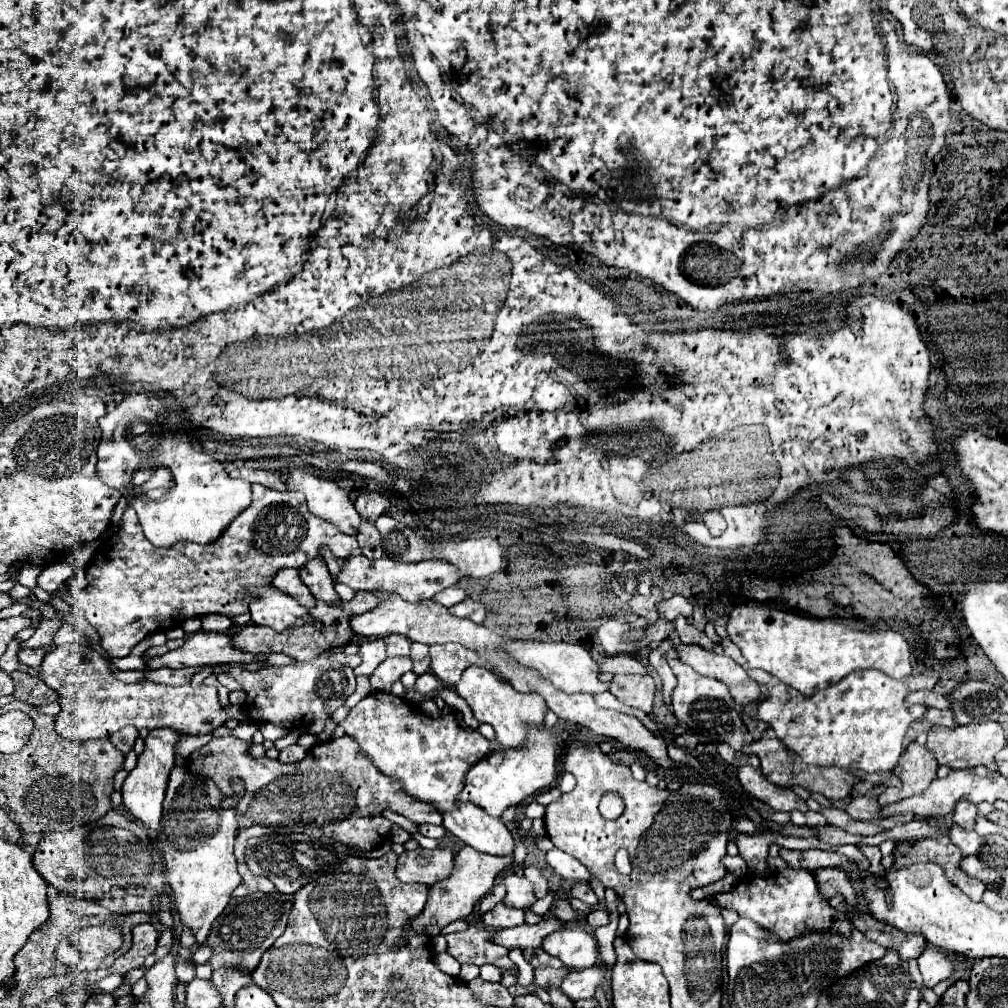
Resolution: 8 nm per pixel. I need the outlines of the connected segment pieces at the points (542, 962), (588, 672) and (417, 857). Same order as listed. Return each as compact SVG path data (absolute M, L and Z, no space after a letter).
M542 947L524 949L522 955L524 955L524 959L534 967L534 979L532 979L532 983L526 985L526 987L522 987L522 985L518 985L518 983L512 985L512 987L508 987L508 991L510 991L514 997L534 995L538 987L542 987L542 989L546 989L546 991L548 991L550 987L554 987L554 989L558 989L558 991L562 993L560 981L564 981L566 973L570 973L572 969L568 969L568 967L566 967L562 961L558 961L556 957L544 953Z
M510 641L504 647L518 663L524 667L538 669L544 677L548 677L558 689L566 693L602 693L610 689L610 683L600 681L600 669L594 665L594 659L582 645L570 645L570 643L538 643L538 641Z
M414 849L404 851L398 857L396 875L404 883L424 883L432 887L436 881L452 875L454 869L454 851L450 849Z

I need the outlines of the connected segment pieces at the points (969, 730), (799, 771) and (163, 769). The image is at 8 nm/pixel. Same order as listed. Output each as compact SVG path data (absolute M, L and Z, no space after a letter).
M988 721L988 723L968 723L968 725L960 725L956 729L948 729L948 727L932 727L928 731L928 749L936 753L936 761L940 765L948 765L950 769L966 769L966 767L978 767L984 765L990 771L996 771L996 761L994 755L1006 745L1004 739L1004 731L1000 727L1000 723L996 721Z
M766 729L762 733L762 737L758 741L752 741L750 745L742 747L744 753L754 753L758 755L760 759L760 769L764 773L764 777L768 781L772 781L774 785L780 785L780 787L794 787L794 785L800 785L808 791L816 791L816 793L822 793L826 799L830 801L836 801L836 799L844 799L846 795L850 795L852 791L852 785L858 781L850 771L844 771L844 769L838 769L838 767L818 767L818 765L808 765L802 761L802 757L798 753L792 753L790 749L784 749L782 741L776 737L774 729Z
M154 729L146 737L146 747L138 755L138 765L128 773L124 785L122 785L122 803L126 805L128 813L134 815L138 821L142 821L150 831L160 829L162 821L162 801L166 795L166 785L168 785L168 775L174 767L174 757L176 757L176 745L180 739L184 739L184 733L176 733L172 729Z

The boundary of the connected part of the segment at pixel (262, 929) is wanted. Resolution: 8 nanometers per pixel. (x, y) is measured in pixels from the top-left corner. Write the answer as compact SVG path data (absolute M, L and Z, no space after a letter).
M252 893L248 897L236 897L228 903L228 909L216 919L212 925L212 933L208 937L208 945L212 947L210 963L214 969L220 967L244 967L256 969L264 951L284 933L286 921L292 909L292 895L282 893Z

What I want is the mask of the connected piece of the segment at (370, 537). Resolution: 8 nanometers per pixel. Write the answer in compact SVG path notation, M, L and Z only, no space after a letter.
M364 517L356 539L358 539L358 545L362 549L362 555L366 555L368 559L380 559L384 555L382 541L380 541L380 531L376 529L374 521Z

